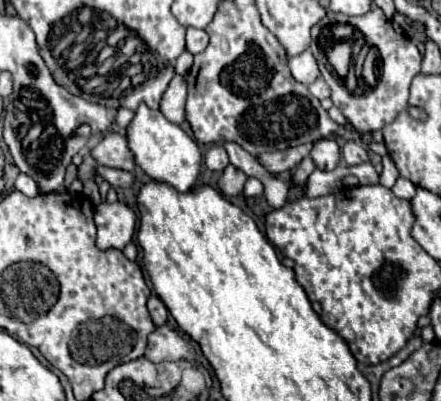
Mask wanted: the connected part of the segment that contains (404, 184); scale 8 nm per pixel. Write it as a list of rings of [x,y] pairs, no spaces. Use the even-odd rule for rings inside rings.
[[[399,177],[395,185],[392,187],[392,192],[398,198],[411,200],[416,194],[417,187],[406,178]]]

